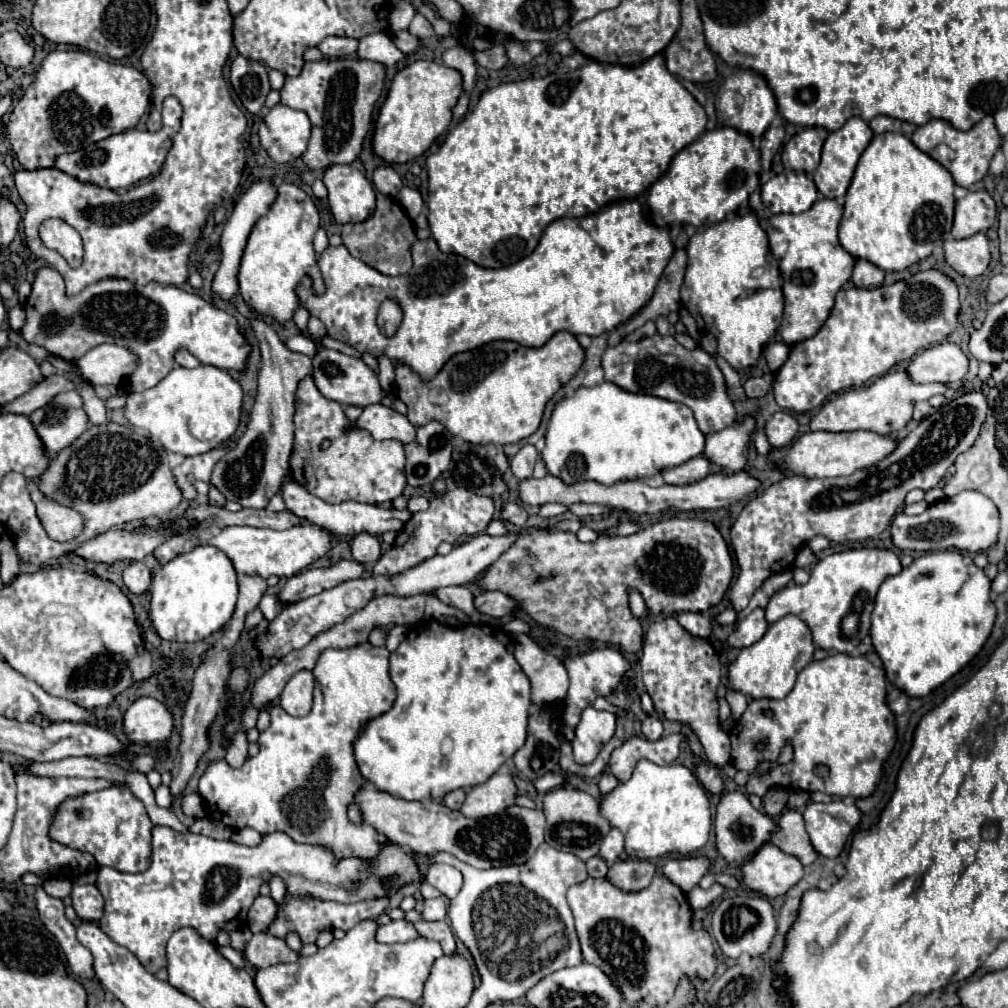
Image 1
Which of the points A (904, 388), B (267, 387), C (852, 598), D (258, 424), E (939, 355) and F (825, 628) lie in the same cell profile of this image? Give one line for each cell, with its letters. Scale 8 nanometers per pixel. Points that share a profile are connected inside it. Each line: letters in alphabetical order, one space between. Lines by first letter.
A
B D
C F
E

